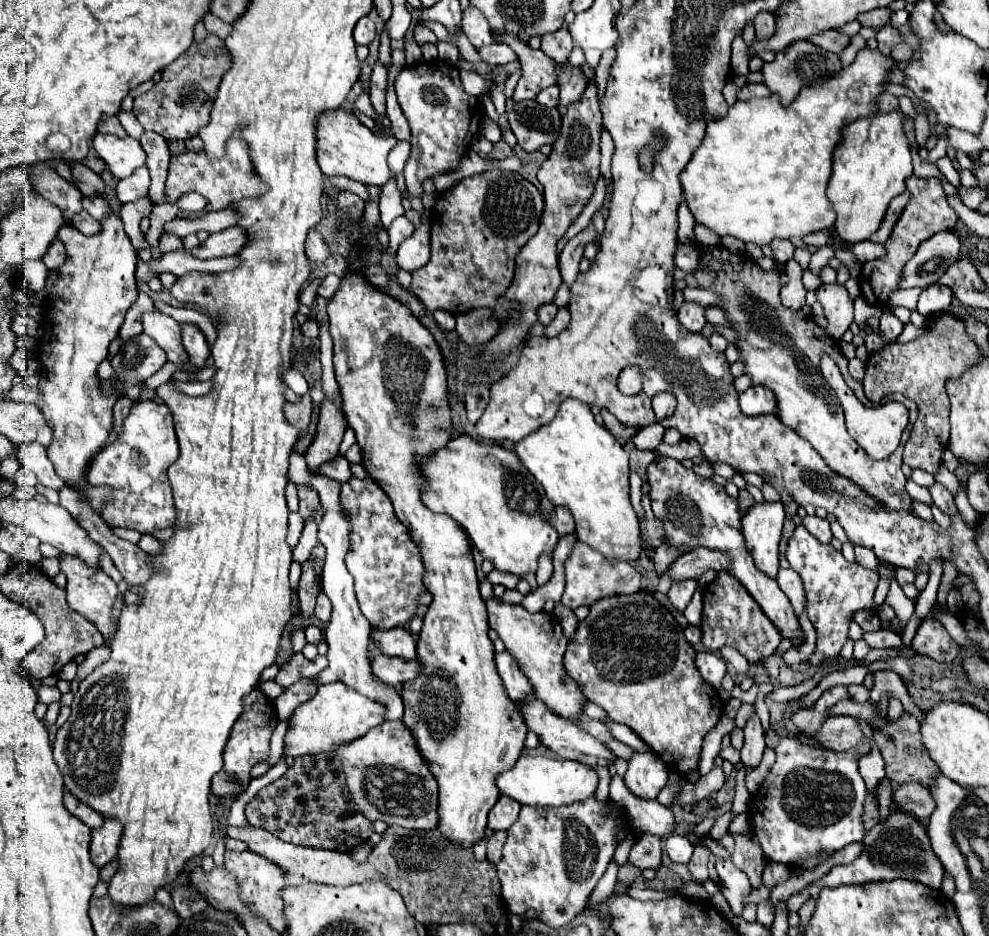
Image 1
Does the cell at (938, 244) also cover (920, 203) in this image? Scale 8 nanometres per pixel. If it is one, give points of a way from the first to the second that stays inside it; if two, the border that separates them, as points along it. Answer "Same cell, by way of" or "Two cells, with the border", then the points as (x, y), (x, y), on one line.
Two cells, with the border (900, 288), (900, 278), (902, 277), (904, 266), (915, 255), (919, 245), (937, 233), (957, 229)

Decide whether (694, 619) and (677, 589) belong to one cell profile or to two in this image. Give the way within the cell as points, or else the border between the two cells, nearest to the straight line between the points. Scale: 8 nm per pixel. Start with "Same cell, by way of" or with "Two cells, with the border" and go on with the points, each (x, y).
Two cells, with the border (683, 612), (687, 608), (689, 601), (691, 601), (691, 599), (693, 598), (696, 588), (699, 587)

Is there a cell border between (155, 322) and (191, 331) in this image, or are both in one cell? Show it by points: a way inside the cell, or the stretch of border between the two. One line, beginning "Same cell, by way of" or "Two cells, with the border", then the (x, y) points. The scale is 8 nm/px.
Two cells, with the border (180, 324), (184, 348), (186, 349), (187, 355), (189, 356), (190, 364), (192, 364), (192, 366), (194, 366), (196, 370)

